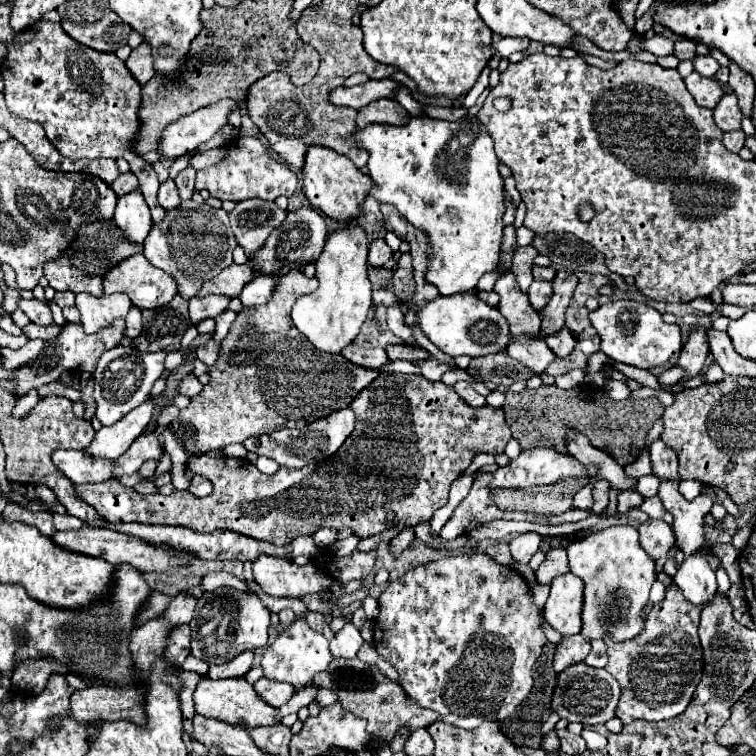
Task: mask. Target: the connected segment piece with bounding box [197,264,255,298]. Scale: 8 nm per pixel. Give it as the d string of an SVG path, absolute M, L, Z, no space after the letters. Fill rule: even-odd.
M231 264L227 266L227 270L219 272L215 278L211 278L211 282L205 282L199 290L199 298L201 296L209 296L209 294L227 294L231 298L239 296L239 292L243 290L243 286L247 282L251 282L255 278L253 270L249 264Z

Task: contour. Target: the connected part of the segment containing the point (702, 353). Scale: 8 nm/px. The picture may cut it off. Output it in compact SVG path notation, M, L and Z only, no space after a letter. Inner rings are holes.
M693 330L677 362L677 366L683 368L683 380L689 380L703 370L707 362L707 354L709 354L709 346L707 346L705 330Z

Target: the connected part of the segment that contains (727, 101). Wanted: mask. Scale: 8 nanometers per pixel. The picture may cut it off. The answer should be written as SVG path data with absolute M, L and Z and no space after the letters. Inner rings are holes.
M725 94L719 104L713 110L713 118L715 124L723 130L723 132L731 132L731 130L741 130L741 110L737 104L735 94Z

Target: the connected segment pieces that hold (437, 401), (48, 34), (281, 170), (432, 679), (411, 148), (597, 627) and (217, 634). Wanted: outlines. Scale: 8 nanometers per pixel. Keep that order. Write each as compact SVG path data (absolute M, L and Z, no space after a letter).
M385 374L385 376L379 376L375 378L375 382L371 382L371 386L363 388L357 398L351 402L351 410L357 414L357 426L355 430L351 432L351 438L347 438L347 442L337 450L337 454L333 454L331 458L327 458L325 462L319 462L319 464L311 464L307 468L301 468L301 470L289 470L289 468L279 468L275 474L267 476L263 472L259 472L253 464L249 464L247 460L241 460L241 458L227 458L227 456L209 456L209 454L195 454L195 456L189 456L186 465L190 467L193 472L202 475L209 479L213 485L213 492L205 498L197 498L189 492L173 492L169 496L163 496L163 494L139 494L135 492L133 488L127 488L123 486L119 480L109 480L109 482L101 482L101 484L79 484L75 486L77 494L87 502L91 504L97 514L107 520L107 522L113 522L113 524L119 524L119 522L147 522L147 524L171 524L171 526L187 526L191 530L199 530L199 532L213 532L213 530L219 530L219 528L225 528L225 530L233 530L233 532L239 532L239 534L247 534L249 538L259 538L259 540L267 540L275 546L285 546L289 544L293 538L301 536L301 534L313 534L317 528L321 526L329 526L329 528L351 528L357 536L361 538L367 538L367 536L373 536L377 532L383 532L389 524L397 524L399 528L405 528L405 526L415 526L419 522L425 522L425 520L431 520L433 512L441 506L447 504L447 498L449 498L449 488L451 488L451 482L461 476L467 466L471 464L473 456L477 452L489 452L489 454L499 454L505 450L505 444L509 442L511 438L511 430L503 418L503 410L501 408L491 408L491 406L483 406L483 408L471 408L469 404L465 404L451 386L443 384L443 382L429 382L427 378L419 376L419 374Z
M41 24L39 32L33 42L23 46L11 46L5 62L1 64L1 76L5 82L5 102L7 108L19 116L33 122L39 122L47 134L47 138L53 142L57 152L67 158L125 158L129 162L131 172L139 178L139 190L145 196L145 202L151 208L153 222L159 222L165 216L165 210L157 206L157 190L159 180L157 172L151 162L139 158L135 150L131 150L131 142L135 142L135 134L139 134L139 102L141 102L141 86L131 78L131 72L127 70L125 62L119 60L115 54L97 52L89 46L83 46L75 42L61 24Z
M239 136L237 140L227 144L227 150L229 150L229 156L225 160L197 172L195 190L209 190L211 196L219 200L233 200L233 202L241 202L249 198L271 202L277 196L289 198L295 192L297 176L283 162L269 158L265 146L257 138Z
M475 552L469 556L449 556L449 558L441 558L437 562L421 564L421 566L409 570L407 574L401 574L393 582L389 582L389 586L379 596L379 616L375 618L373 642L375 642L375 650L379 652L379 656L383 656L393 668L397 668L401 688L411 698L415 698L419 702L419 706L435 710L441 716L441 720L447 724L453 724L463 730L473 730L473 728L481 726L481 722L487 722L487 720L511 718L511 714L515 714L515 710L521 706L521 702L529 696L529 692L533 688L533 664L537 662L541 648L547 642L545 634L539 628L539 622L541 622L539 608L533 604L531 588L523 580L523 576L515 568L495 562L485 552Z
M411 116L409 122L403 124L403 126L371 124L371 126L365 126L365 128L357 128L355 134L353 134L353 140L355 140L355 144L359 148L369 152L369 164L367 166L369 166L369 176L373 180L373 188L369 190L369 196L373 196L381 204L393 206L415 228L425 230L429 234L429 244L431 244L429 256L431 256L431 262L429 262L429 268L427 268L427 274L425 274L427 282L435 284L437 290L443 296L451 296L451 294L459 294L459 292L467 292L467 290L475 288L479 278L485 272L491 272L497 266L497 262L499 262L501 236L503 236L503 222L501 222L501 218L505 214L505 182L503 182L503 176L499 174L499 158L497 158L497 154L493 150L493 138L485 130L485 126L477 118L465 118L465 120L459 120L459 122L447 122L447 120L435 120L435 118L429 118L429 116Z
M611 526L591 532L567 546L569 566L585 582L583 630L589 640L611 632L615 640L631 640L643 630L641 610L649 602L649 590L655 582L655 560L639 544L639 532L633 526Z
M219 588L217 592L203 592L203 596L197 598L195 618L189 624L191 652L203 658L209 666L217 666L229 662L245 650L257 650L267 644L269 618L269 608L251 590L241 592L237 588Z

